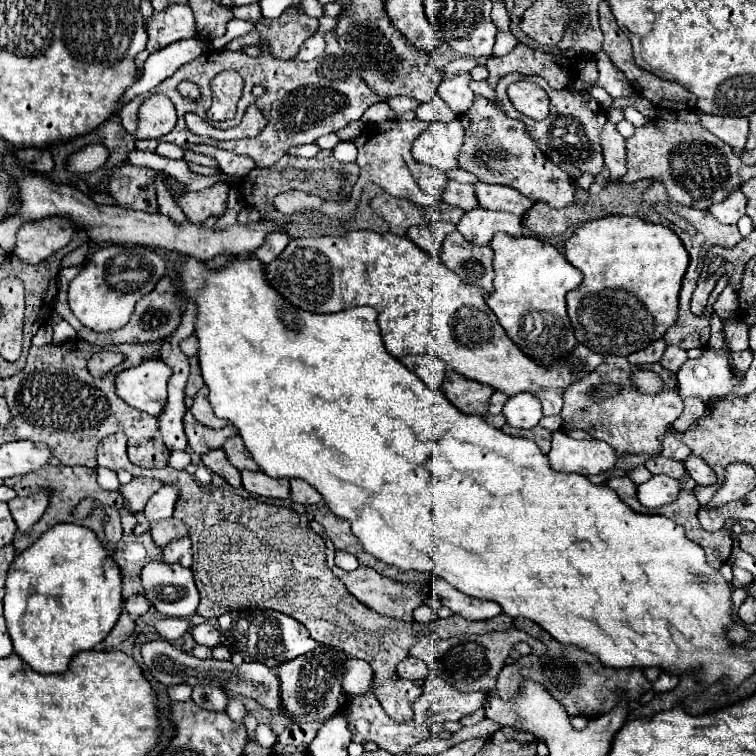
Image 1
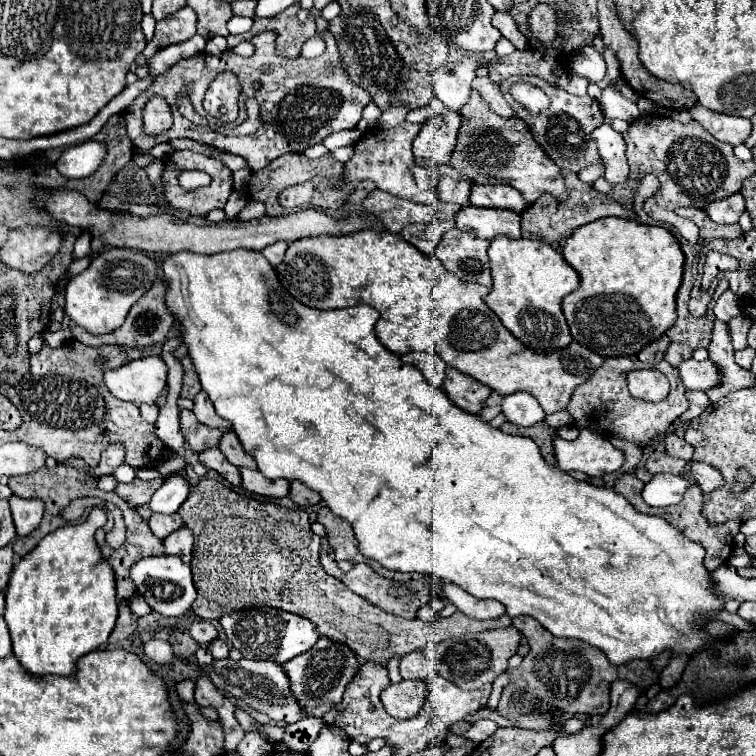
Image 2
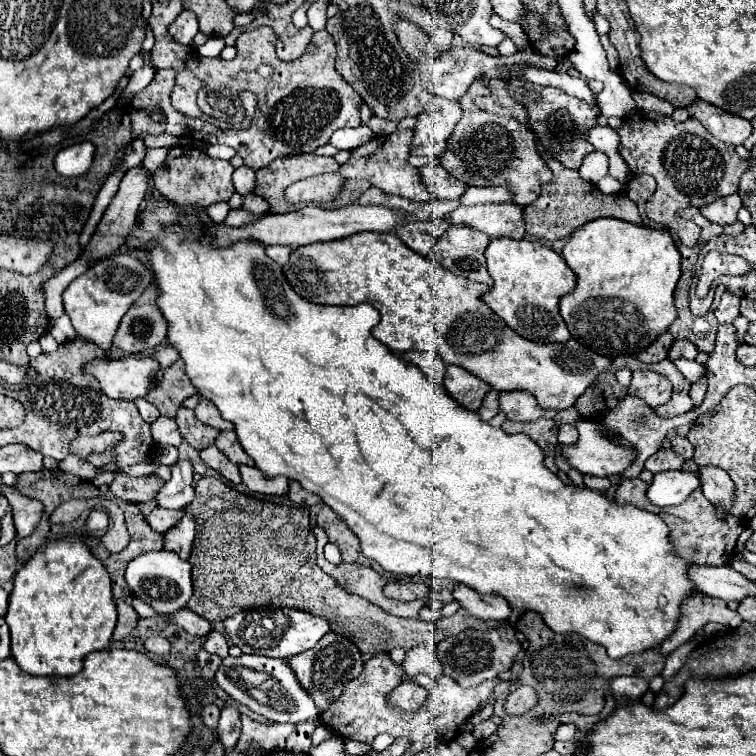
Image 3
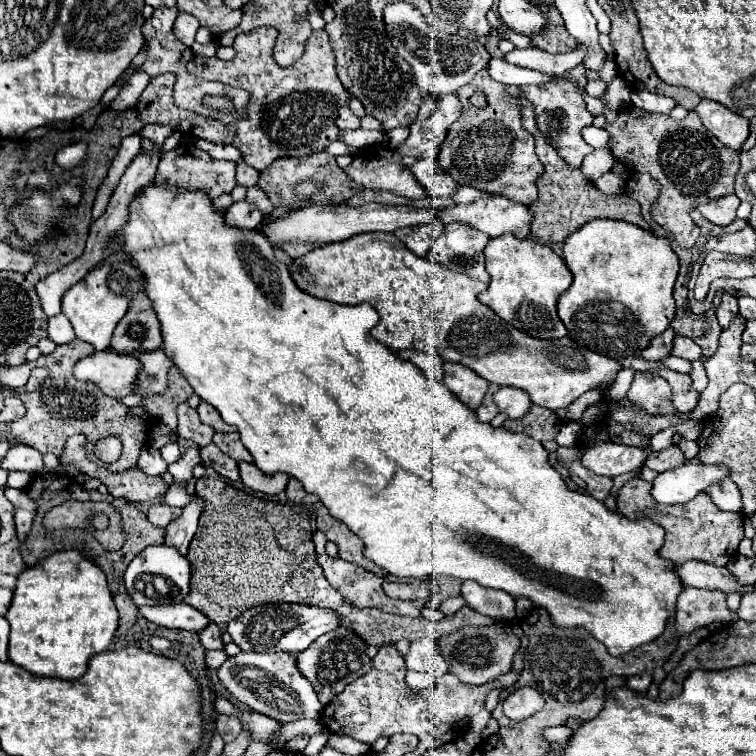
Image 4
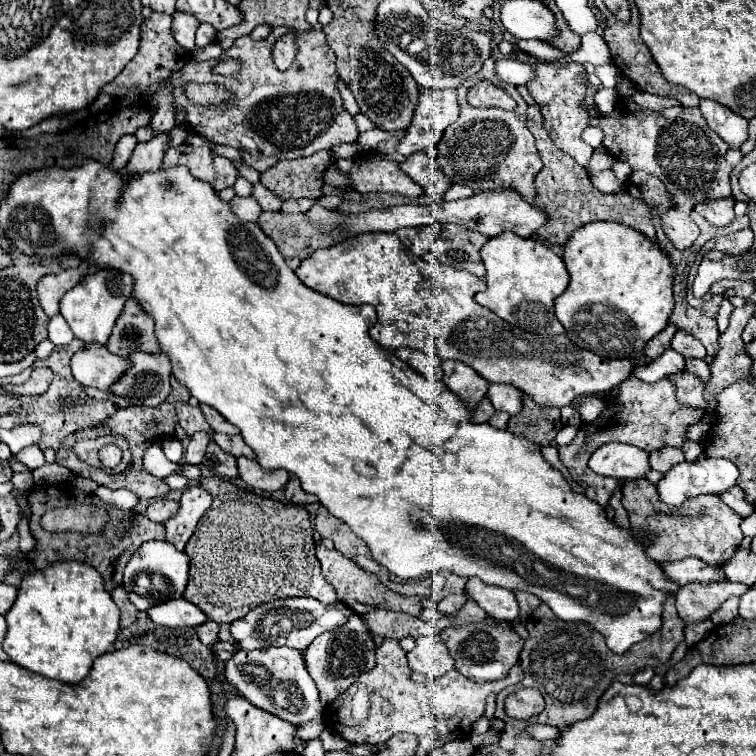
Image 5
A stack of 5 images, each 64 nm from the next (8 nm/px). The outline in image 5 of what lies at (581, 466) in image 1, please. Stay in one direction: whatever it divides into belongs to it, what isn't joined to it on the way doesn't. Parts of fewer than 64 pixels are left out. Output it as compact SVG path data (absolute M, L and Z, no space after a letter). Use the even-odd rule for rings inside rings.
M604 444L588 460L588 466L602 476L638 480L652 468L648 464L648 452L628 444Z

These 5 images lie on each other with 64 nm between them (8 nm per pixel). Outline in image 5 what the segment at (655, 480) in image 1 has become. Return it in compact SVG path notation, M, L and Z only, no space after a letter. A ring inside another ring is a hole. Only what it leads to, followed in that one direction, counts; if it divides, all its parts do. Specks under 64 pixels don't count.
M700 456L696 462L680 462L680 464L672 466L664 474L664 478L658 482L660 500L666 504L672 504L672 506L680 506L688 498L694 498L700 494L724 494L728 488L736 486L738 476L740 474L738 474L736 464L732 464L730 460L724 460L724 458Z

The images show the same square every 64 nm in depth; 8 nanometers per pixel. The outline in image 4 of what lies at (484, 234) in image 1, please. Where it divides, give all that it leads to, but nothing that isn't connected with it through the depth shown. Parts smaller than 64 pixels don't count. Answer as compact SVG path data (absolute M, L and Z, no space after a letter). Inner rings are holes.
M488 196L488 198L478 198L476 202L470 202L470 204L454 204L450 208L444 208L444 210L438 210L436 216L448 224L448 222L462 222L462 224L468 224L480 232L484 232L486 236L490 238L496 238L500 234L514 234L516 238L528 238L530 234L530 224L532 224L532 212L528 206L524 204L516 204L514 200L508 200L504 196Z

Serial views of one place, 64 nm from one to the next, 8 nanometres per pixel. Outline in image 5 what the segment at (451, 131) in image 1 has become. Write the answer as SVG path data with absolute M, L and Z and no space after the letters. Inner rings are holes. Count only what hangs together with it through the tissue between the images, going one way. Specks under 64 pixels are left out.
M422 88L412 124L408 126L406 138L400 140L398 152L402 156L410 156L420 150L434 152L436 142L442 138L444 130L456 118L458 118L458 102L454 88L446 90Z

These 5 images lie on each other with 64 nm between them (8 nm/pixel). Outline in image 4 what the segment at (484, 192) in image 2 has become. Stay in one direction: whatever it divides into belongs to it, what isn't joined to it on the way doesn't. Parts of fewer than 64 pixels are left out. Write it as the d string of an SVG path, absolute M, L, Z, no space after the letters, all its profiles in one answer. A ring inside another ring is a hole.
M460 186L460 188L454 192L452 200L454 200L454 202L464 202L464 204L468 204L468 202L474 202L476 198L480 198L480 196L488 196L488 194L478 192L478 190L474 190L474 188L468 188L468 186Z

